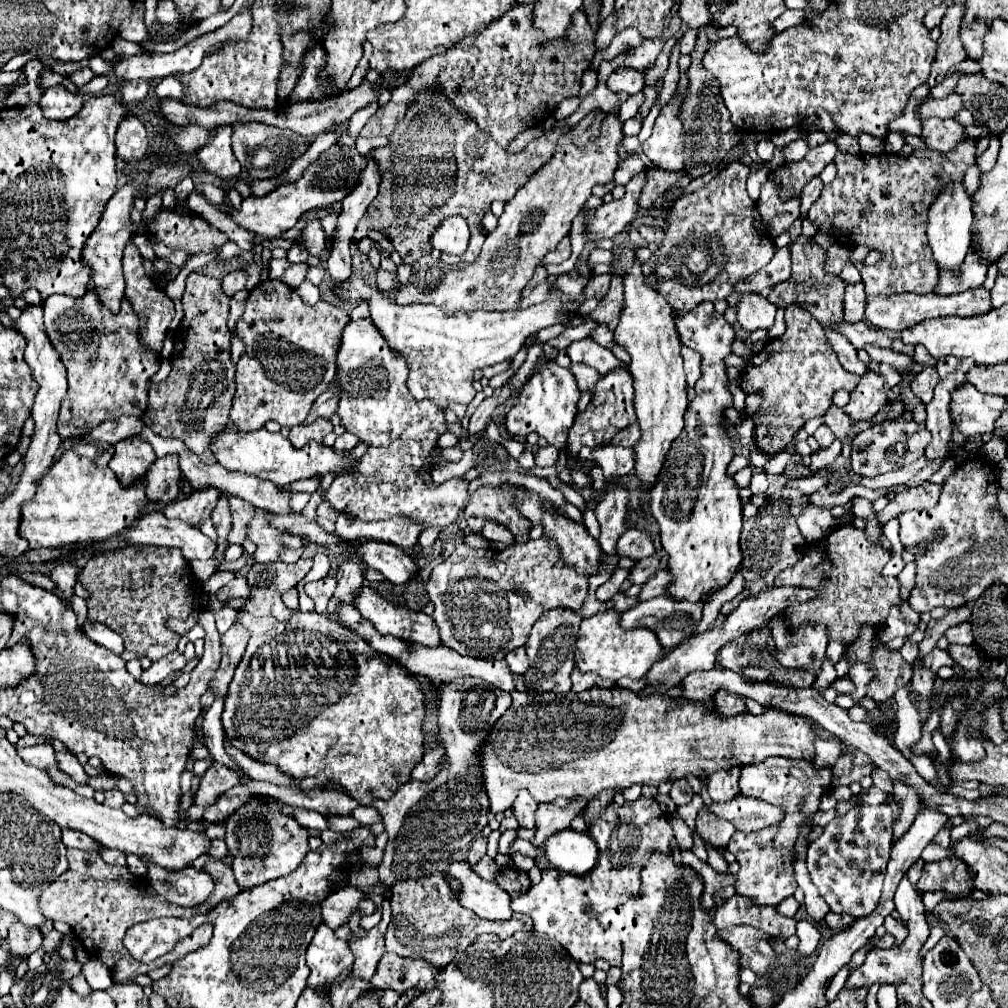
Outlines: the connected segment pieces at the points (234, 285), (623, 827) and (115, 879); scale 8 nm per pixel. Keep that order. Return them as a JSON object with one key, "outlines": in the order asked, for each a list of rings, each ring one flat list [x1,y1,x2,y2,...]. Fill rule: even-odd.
{"outlines":[[[236,270,228,273,223,278,223,291,229,293,229,297,233,297,233,293,237,293,245,287,248,275,243,270]],[[641,795,637,801,625,801,623,805,611,803,607,811,591,823,591,837,599,847,599,859,591,873,571,875,559,869,544,870,541,883,515,897,511,909,529,915,533,929,557,939,577,963,593,963,597,957,603,957,611,965,621,965,619,941,605,937,597,915,607,909,617,909,639,895,643,863,649,861,655,851,671,855,669,843,673,839,673,827,659,803]],[[67,849,67,859,69,869,41,893,39,909,47,919,67,923,81,943,85,939,85,945,91,955,99,957,107,965,117,983,129,983,133,977,149,973,153,969,153,965,141,965,135,963,131,955,123,955,123,935,127,927,157,917,193,917,197,913,207,913,217,903,231,899,241,891,237,887,231,867,221,861,211,861,205,865,205,871,215,879,215,893,211,893,207,903,201,907,179,907,165,901,163,895,155,893,147,879,135,877,129,867,105,863,97,853]]]}

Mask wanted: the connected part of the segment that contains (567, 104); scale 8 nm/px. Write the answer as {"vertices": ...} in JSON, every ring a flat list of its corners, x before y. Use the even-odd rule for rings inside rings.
{"vertices":[[571,97,571,99,563,99,563,103,559,103,559,107,557,107,557,119,563,119,563,117,567,117,567,115,571,115,577,107,579,107,579,103,581,103,581,99,579,97]]}

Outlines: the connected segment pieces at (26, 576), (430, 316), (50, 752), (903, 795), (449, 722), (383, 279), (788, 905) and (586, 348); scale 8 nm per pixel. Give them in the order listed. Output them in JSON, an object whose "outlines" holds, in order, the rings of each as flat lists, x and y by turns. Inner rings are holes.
{"outlines":[[[19,573,19,577,31,585,37,585,37,587,43,587,45,591,51,591,55,593,55,583,51,581,49,575,43,575,43,573]],[[353,279,343,283,337,289,339,295,347,297,347,301,365,299,371,307,371,319,377,323,383,337,405,355,409,363,409,379,407,387,415,399,429,399,437,403,441,409,447,409,451,403,469,405,475,397,473,389,473,369,495,365,511,359,527,337,537,335,543,327,553,323,563,323,565,315,571,309,563,307,557,295,551,291,549,301,541,305,531,305,527,309,511,309,511,311,443,311,431,305,411,305,401,307,397,303,387,301,379,289,371,287,363,279]],[[39,743,33,747,23,747,23,749,19,749,19,755,27,765,33,765,33,767,43,769,43,771,57,767,55,749,51,747,51,743]],[[901,779,893,781,893,801,899,805,899,817,893,825,893,843,899,841,915,821,915,815,919,813,921,807,921,797,917,789]],[[459,677,439,687,439,743,447,751,447,761,443,763,443,775,437,775,433,781,419,783,409,781,401,785,395,795,387,801,373,799,373,807,381,813,385,833,389,835,387,847,383,851,383,859,373,869,379,873,379,885,383,887,383,917,381,921,367,931,367,935,351,933,347,939,349,949,355,955,353,975,371,979,375,967,385,951,383,935,389,925,389,899,385,893,399,881,417,879,427,871,445,871,443,855,435,853,451,853,469,847,469,843,483,831,487,825,489,801,479,783,479,763,477,751,487,737,493,723,507,711,511,705,511,695,499,691,483,683,481,679]],[[381,267,377,269,377,285,379,285,379,289,383,289,383,291,387,291,387,289,393,289,393,287,397,287,399,283,397,283,397,277,391,277,385,269]],[[787,897,783,903,777,905,777,911,779,911,781,915,785,915,785,917,795,917,797,909,799,909,799,903,795,901,795,897]],[[587,337,583,341,571,343,569,349,567,349,567,353,569,353,569,357,571,357,573,363,585,363,589,367,595,367,601,375,605,375,607,371,611,371,617,365,623,365,609,349,601,347,591,337]]]}

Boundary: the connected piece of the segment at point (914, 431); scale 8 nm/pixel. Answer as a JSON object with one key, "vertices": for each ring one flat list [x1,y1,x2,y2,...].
{"vertices":[[891,421,891,423,873,425,871,429,859,433,853,441,851,457,849,457,851,471,859,479,865,479,865,477,877,477,881,473,899,469,901,465,909,465,917,461,923,455,927,443,929,443,929,431,917,425,915,421]]}

